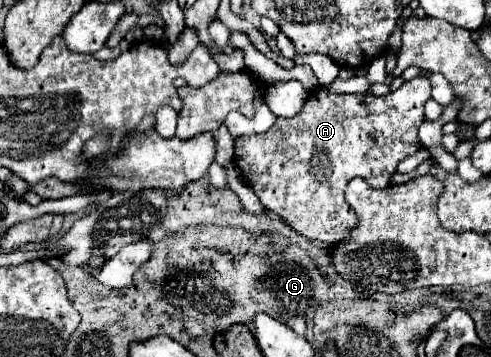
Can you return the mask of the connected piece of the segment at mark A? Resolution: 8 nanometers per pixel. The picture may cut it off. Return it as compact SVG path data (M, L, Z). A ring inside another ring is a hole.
M428 73L384 97L330 95L318 87L310 91L308 103L296 117L278 117L266 133L236 137L234 163L268 211L280 215L300 235L336 245L356 223L354 211L344 201L348 181L362 177L376 189L390 185L396 165L420 149L418 127L430 91Z

